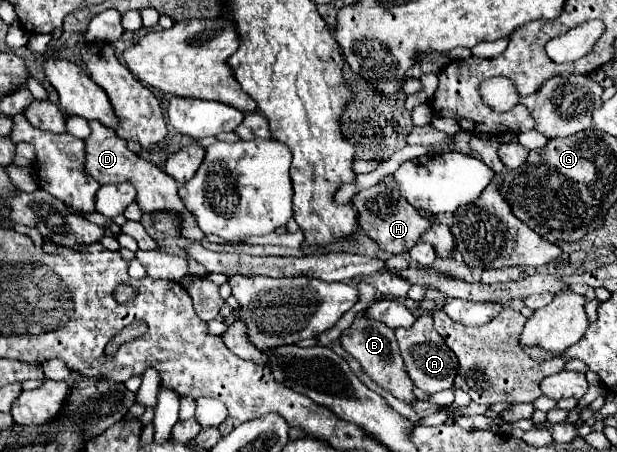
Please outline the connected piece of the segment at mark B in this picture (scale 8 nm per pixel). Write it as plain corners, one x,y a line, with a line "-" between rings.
357,315
351,329
343,331
341,335
341,345
343,349
353,355
363,371
379,385
383,387
385,391
389,391
395,399
403,401
403,403
413,403
415,401
415,395
413,395
413,381
407,377
407,371
405,371
405,365
403,365
403,357
399,355
399,347
397,347
397,339
395,339
395,333
383,325
383,323
377,323
377,321
371,321
367,319
365,315

